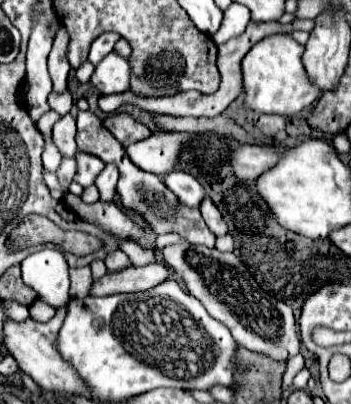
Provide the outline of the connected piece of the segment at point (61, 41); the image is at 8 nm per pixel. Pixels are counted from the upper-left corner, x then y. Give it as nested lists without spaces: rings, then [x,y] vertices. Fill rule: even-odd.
[[[61,26],[61,30],[55,36],[53,50],[49,54],[49,76],[51,76],[51,82],[53,82],[53,92],[57,92],[57,94],[67,90],[67,74],[71,70],[69,60],[65,58],[67,42],[69,42],[69,36],[65,34],[65,28]]]

